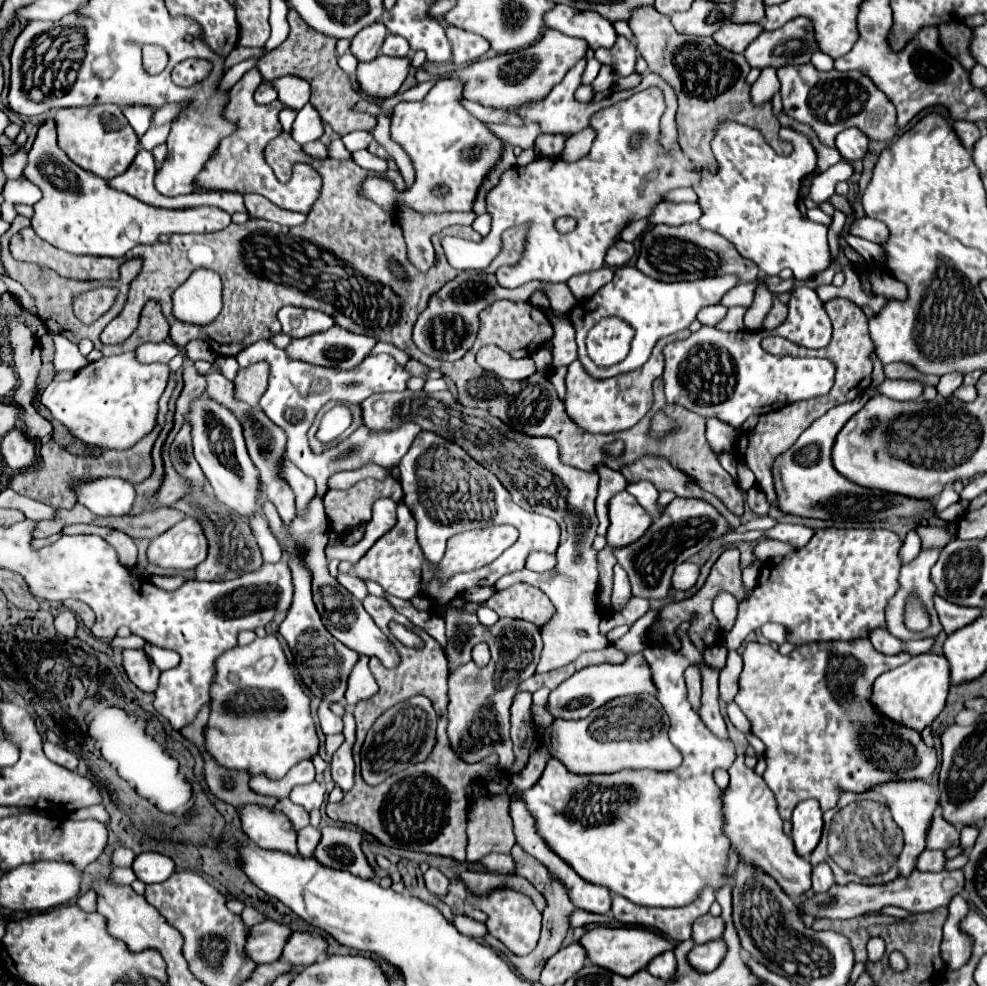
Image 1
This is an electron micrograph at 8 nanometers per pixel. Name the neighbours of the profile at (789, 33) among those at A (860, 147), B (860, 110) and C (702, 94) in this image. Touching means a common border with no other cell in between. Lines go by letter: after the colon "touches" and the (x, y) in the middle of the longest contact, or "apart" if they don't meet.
A: apart
B: touches (793, 64)
C: touches (747, 60)

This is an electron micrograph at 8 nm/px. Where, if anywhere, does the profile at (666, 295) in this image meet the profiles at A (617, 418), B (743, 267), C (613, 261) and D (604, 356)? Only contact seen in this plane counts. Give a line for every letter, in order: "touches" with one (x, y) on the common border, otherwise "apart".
A: touches (631, 369)
B: touches (684, 280)
C: touches (622, 265)
D: touches (629, 345)

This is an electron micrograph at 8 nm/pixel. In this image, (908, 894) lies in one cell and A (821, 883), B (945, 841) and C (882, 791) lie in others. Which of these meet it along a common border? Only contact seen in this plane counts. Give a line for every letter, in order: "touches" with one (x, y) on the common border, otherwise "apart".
A: touches (824, 891)
B: apart
C: touches (874, 884)

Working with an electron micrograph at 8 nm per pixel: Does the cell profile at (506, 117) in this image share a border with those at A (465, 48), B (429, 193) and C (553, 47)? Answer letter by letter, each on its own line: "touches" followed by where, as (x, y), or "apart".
A: apart
B: touches (472, 114)
C: touches (489, 106)

